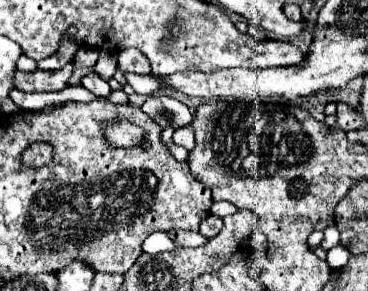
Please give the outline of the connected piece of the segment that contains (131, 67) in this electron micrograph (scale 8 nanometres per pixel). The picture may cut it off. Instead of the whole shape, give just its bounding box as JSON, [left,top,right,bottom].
[118,50,150,74]

